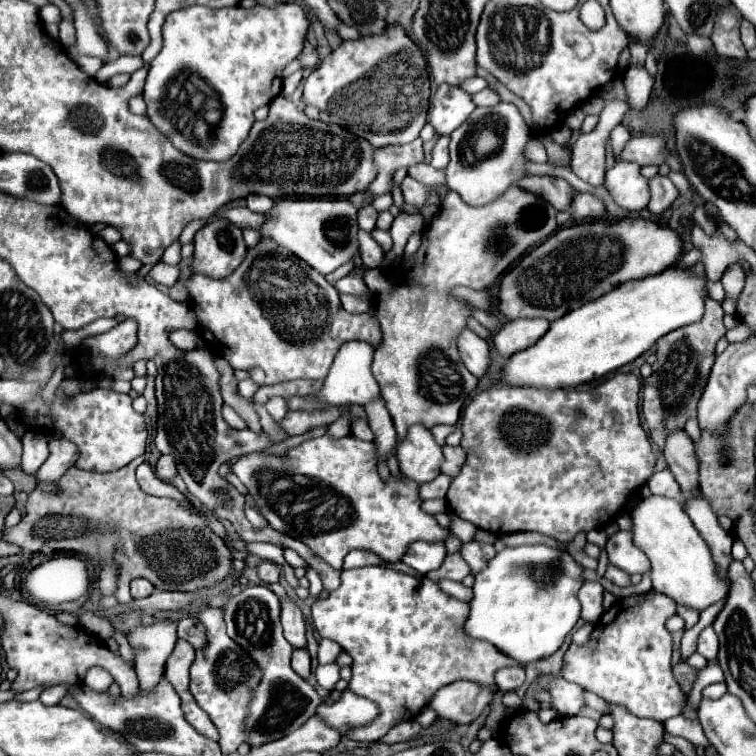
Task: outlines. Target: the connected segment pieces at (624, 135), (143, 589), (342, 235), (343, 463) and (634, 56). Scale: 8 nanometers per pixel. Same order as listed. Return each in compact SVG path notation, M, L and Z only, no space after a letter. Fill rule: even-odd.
M617 125L610 134L611 146L613 151L613 156L616 159L617 155L623 150L625 143L631 139L631 133L625 125Z
M135 579L131 581L131 597L133 599L141 599L141 597L149 597L153 593L153 585L145 579Z
M275 199L257 231L261 237L269 237L277 245L295 253L321 275L327 275L351 261L359 249L357 209L349 199Z
M323 435L317 439L309 439L299 447L289 449L281 457L269 457L263 453L243 455L231 467L231 471L245 483L249 495L255 499L259 513L269 521L269 525L275 531L305 541L305 545L309 545L319 557L323 557L337 571L343 569L341 567L343 557L351 549L373 551L385 561L395 563L401 561L407 545L413 541L445 543L451 531L443 529L433 515L421 511L419 485L409 481L407 477L401 479L389 477L387 481L383 481L375 465L377 465L377 451L373 443L359 441L353 435L343 439L331 439L329 435Z
M629 38L629 51L631 51L631 65L645 65L648 53L648 46Z

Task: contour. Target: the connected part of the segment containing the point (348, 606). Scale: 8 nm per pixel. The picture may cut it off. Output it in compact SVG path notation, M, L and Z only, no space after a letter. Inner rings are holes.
M359 567L341 571L341 585L335 589L327 599L313 603L313 625L321 637L337 641L351 657L353 657L353 677L349 689L365 697L381 709L381 713L367 725L355 727L347 733L351 741L377 741L381 739L391 727L399 725L401 721L415 719L425 705L429 705L433 693L453 681L469 679L475 683L483 683L495 687L493 675L503 667L523 667L519 661L507 657L497 647L487 641L471 639L463 631L463 623L469 617L469 603L459 601L439 589L435 581L427 577L413 577L389 567Z

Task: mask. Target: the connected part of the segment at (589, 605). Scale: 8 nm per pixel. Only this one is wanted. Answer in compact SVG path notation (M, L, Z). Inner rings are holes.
M587 581L581 591L579 591L579 601L581 601L581 617L587 623L597 623L603 615L603 587L597 581Z

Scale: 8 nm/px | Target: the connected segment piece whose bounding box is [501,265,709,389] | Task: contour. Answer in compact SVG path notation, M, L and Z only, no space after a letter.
M673 265L653 277L627 281L605 297L553 321L537 345L509 359L501 383L563 389L599 379L641 357L669 331L701 321L707 297L707 277L695 275L691 267Z

